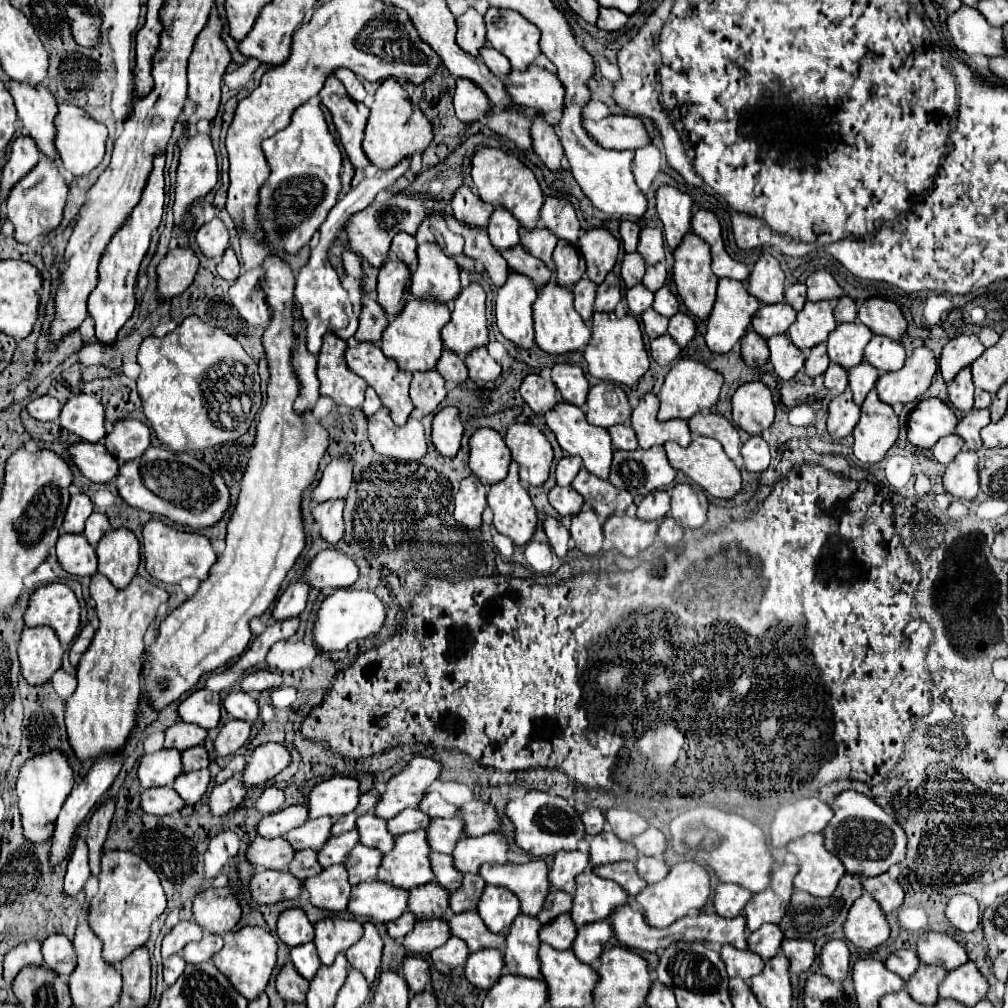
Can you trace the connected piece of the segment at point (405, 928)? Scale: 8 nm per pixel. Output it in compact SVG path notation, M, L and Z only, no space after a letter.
M405 912L401 918L397 918L397 920L393 920L393 922L387 924L387 932L389 932L391 938L401 940L401 938L405 938L405 934L409 934L409 930L413 930L415 922L417 922L415 914Z

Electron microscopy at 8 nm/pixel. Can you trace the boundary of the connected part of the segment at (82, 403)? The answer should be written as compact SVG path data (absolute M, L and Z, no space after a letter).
M87 394L71 396L59 414L59 424L83 440L99 442L107 432L103 428L103 406L97 398Z

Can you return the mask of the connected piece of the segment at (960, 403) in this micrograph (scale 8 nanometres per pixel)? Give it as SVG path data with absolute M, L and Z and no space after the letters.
M965 366L949 384L949 400L955 408L961 412L967 412L973 408L973 380L971 380L971 368Z

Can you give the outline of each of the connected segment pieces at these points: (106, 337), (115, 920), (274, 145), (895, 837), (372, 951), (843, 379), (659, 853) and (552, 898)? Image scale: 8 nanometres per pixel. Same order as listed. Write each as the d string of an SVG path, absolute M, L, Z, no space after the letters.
M165 156L155 158L153 172L147 180L147 186L143 190L143 198L139 206L131 212L131 218L119 228L119 234L111 238L107 252L103 254L99 262L99 284L95 292L89 296L89 316L95 320L95 332L97 340L103 344L113 344L117 340L117 332L123 328L123 324L131 318L137 300L135 300L135 284L137 284L137 272L139 264L147 254L149 240L153 230L157 230L163 214L163 200L165 200L165 190L163 190L163 164Z
M107 850L101 860L99 890L89 902L89 926L103 942L103 958L119 964L131 950L145 946L151 922L165 910L165 892L145 858L129 850Z
M303 104L293 112L291 124L263 142L265 158L271 166L267 184L259 190L261 220L271 248L283 246L285 252L295 254L305 246L313 232L323 224L331 206L337 202L341 190L341 150L329 132L323 110L315 104Z
M847 790L835 798L831 808L833 808L835 816L823 830L825 846L827 846L827 850L837 854L837 858L843 862L843 866L849 874L859 874L859 876L871 878L871 876L887 872L889 866L905 860L907 834L871 798L867 798L865 794L859 794L855 790Z
M373 922L363 924L365 932L363 936L345 952L351 968L357 968L363 972L367 982L371 984L377 976L377 968L381 962L381 950L383 950L383 940L379 936L379 930Z
M831 362L823 376L825 376L825 386L833 394L841 394L847 388L847 370L843 366L837 366L835 362Z
M657 828L645 830L643 834L635 836L631 842L635 844L635 848L637 848L641 854L653 856L653 858L663 858L663 854L665 854L665 850L667 850L667 846L669 846L667 836L665 836L661 830L657 830Z
M551 890L551 894L547 896L547 906L543 908L543 914L539 914L539 922L547 924L551 920L555 920L559 914L569 912L573 908L573 896L561 890Z

